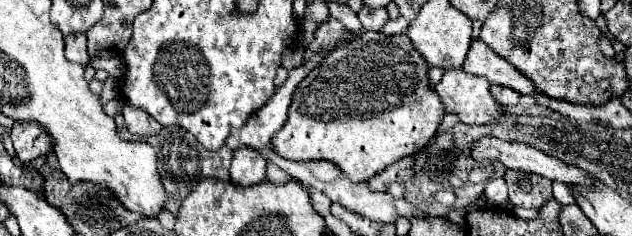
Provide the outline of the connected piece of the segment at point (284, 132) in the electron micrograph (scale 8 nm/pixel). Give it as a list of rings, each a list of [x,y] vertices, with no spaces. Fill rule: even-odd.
[[[359,34],[351,44],[335,48],[303,78],[303,82],[299,82],[289,106],[289,118],[271,140],[273,150],[281,158],[293,162],[327,160],[347,174],[349,180],[367,182],[395,160],[425,146],[441,124],[445,110],[439,96],[429,88],[427,70],[427,62],[419,56],[419,52],[415,52],[411,40],[405,34]]]

